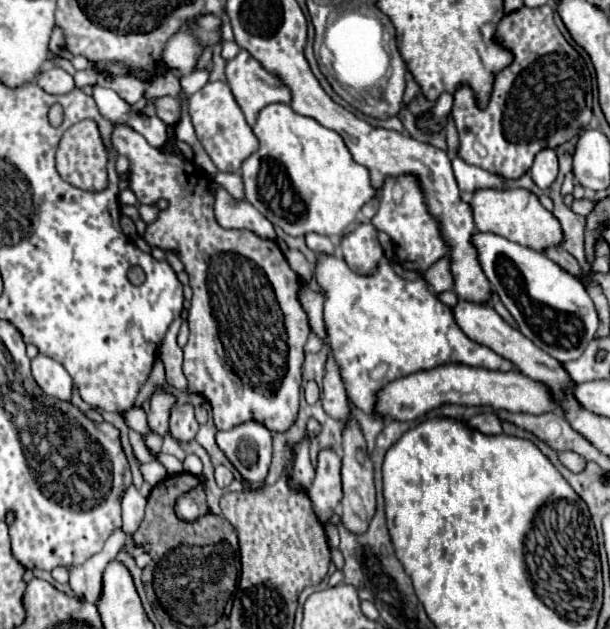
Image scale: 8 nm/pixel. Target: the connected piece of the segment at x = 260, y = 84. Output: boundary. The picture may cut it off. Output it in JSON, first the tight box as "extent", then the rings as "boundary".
{"extent":[225,49,291,125],"boundary":[[[241,49],[235,59],[227,61],[225,73],[231,91],[235,91],[235,101],[249,125],[255,125],[257,113],[263,107],[271,103],[291,103],[289,87],[245,49]]]}

